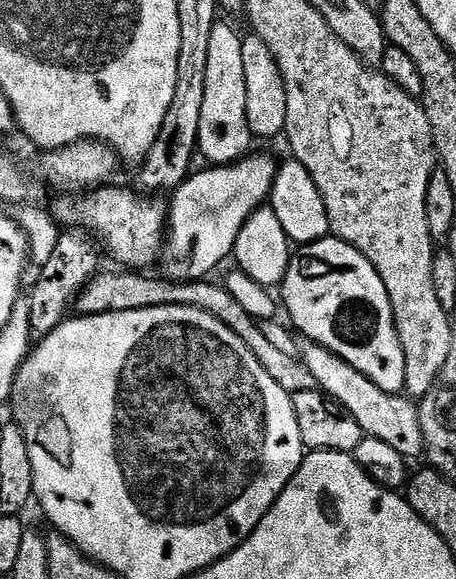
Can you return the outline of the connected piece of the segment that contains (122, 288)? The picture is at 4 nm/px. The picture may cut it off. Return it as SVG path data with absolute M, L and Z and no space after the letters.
M99 272L81 289L81 295L77 297L75 303L75 310L78 315L131 312L139 308L159 308L160 306L193 306L196 310L207 312L211 316L215 316L215 320L227 324L227 328L231 328L231 332L235 332L235 336L239 336L243 340L243 344L247 344L247 348L251 348L251 352L255 352L255 360L259 360L259 364L263 364L263 368L267 368L267 376L271 376L271 380L275 380L275 384L279 384L283 387L289 395L292 396L295 392L307 392L308 390L318 389L315 376L311 376L311 372L307 372L307 368L304 364L294 357L294 355L283 352L276 346L272 346L271 340L267 340L265 331L258 324L258 321L253 319L247 312L243 312L243 307L239 305L239 300L235 300L235 296L231 296L231 292L227 292L224 285L217 283L216 286L213 280L172 282L171 279L164 276L148 278L150 275L145 272L117 273L121 274L105 274L105 272Z

